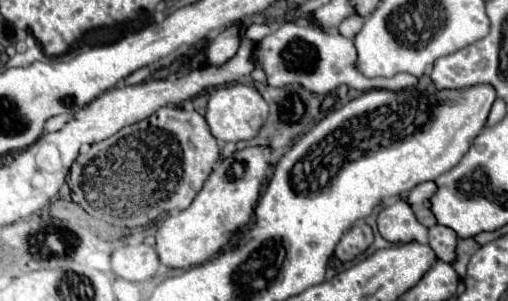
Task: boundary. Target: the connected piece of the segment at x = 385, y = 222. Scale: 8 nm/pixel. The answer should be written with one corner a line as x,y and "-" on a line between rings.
398,197
394,205
388,205
378,213
378,231
386,241
392,243
428,241
428,229
416,219
412,205
408,205
404,197

